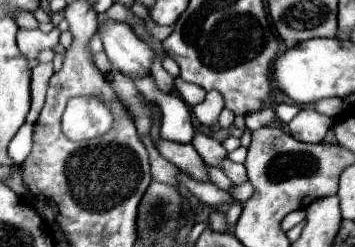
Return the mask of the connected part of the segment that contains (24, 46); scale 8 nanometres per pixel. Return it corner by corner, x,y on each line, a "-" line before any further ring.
57,27
52,30
52,33
42,33
40,29
36,29
36,31
20,29
18,47
24,53
24,57
36,59
40,55
40,51
44,51
44,49
54,51
56,45
59,44
60,35
61,31

